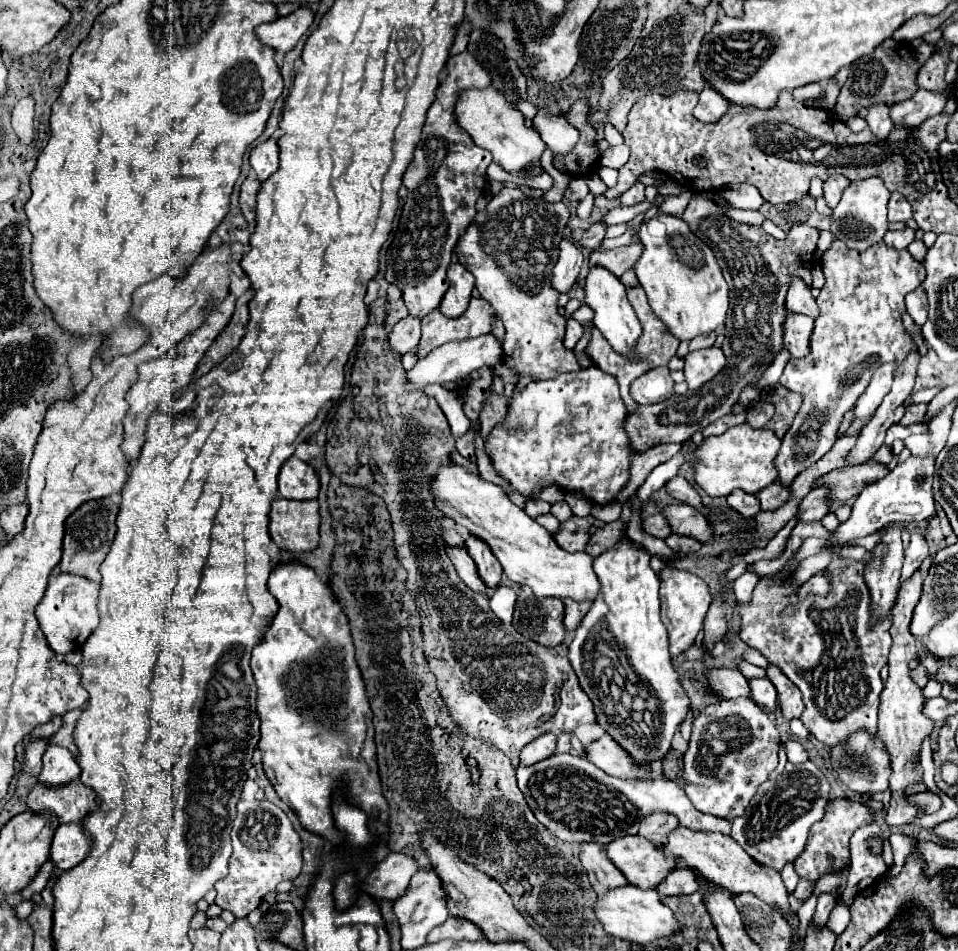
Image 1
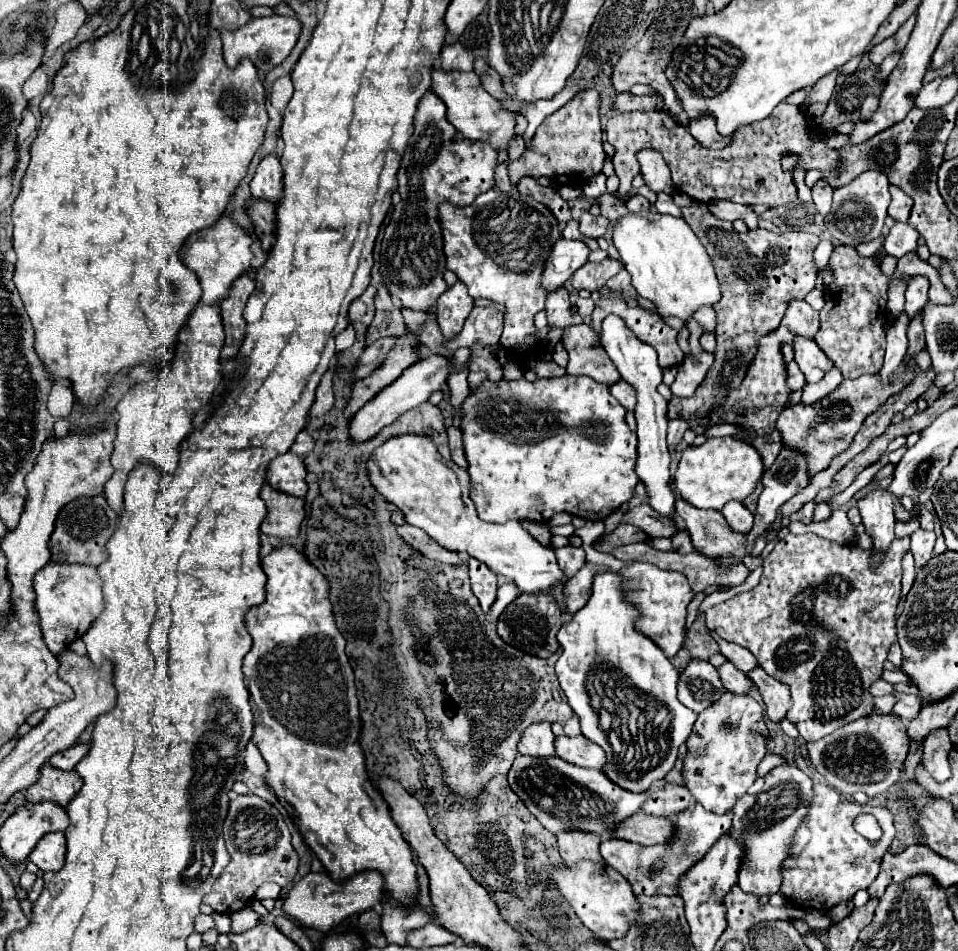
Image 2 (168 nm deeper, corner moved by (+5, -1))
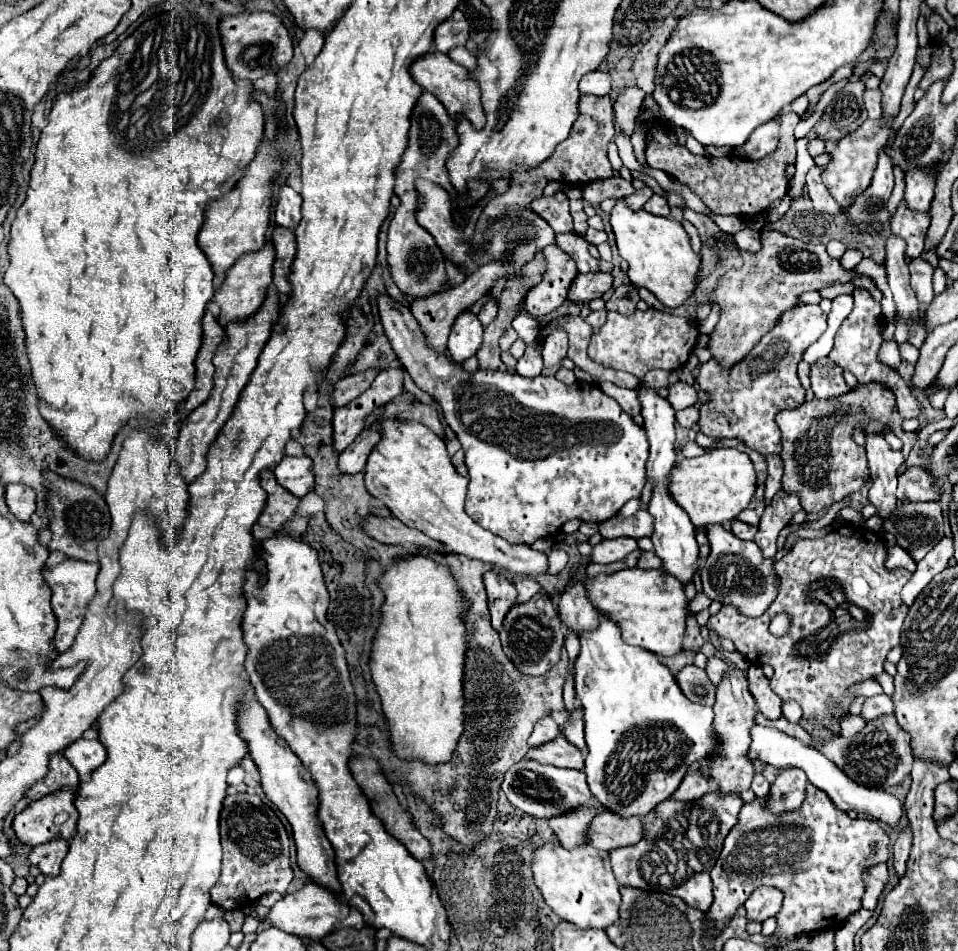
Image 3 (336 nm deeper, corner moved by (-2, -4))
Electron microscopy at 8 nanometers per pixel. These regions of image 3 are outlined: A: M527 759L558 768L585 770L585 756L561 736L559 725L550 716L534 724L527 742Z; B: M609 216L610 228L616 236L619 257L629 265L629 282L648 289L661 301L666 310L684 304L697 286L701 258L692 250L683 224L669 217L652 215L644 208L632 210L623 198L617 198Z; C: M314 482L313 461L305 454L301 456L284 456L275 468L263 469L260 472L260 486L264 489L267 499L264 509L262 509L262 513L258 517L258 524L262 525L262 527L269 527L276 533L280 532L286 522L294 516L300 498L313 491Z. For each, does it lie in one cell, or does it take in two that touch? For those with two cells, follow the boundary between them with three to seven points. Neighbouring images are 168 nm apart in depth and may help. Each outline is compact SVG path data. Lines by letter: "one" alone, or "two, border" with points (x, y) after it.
A: two, border (560, 735), (558, 734), (542, 744), (528, 748)
B: one
C: two, border (272, 469), (277, 482), (299, 498)

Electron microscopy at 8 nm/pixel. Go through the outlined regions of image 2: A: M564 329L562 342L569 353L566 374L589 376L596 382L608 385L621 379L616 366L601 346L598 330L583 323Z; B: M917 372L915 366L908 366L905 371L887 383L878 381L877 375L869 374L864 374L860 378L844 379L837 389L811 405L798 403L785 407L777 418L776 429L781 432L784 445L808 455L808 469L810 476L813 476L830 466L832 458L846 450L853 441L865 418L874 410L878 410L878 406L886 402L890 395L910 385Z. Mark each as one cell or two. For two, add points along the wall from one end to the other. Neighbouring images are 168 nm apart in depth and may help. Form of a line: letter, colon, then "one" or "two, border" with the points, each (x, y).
A: one
B: one

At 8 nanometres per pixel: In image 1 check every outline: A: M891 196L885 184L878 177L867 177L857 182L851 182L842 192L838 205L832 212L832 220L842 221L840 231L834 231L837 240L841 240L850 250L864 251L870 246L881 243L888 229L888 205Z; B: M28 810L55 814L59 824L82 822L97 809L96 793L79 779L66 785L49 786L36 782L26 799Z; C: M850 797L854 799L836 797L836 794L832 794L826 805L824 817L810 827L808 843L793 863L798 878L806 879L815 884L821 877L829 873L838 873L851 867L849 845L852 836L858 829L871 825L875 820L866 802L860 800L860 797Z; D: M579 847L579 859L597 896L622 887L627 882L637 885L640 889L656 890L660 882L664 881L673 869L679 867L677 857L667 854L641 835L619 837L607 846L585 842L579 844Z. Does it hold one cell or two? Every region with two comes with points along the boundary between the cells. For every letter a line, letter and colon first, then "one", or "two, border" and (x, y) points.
A: one
B: one
C: one
D: two, border (606, 846), (605, 851), (608, 859), (627, 881)

